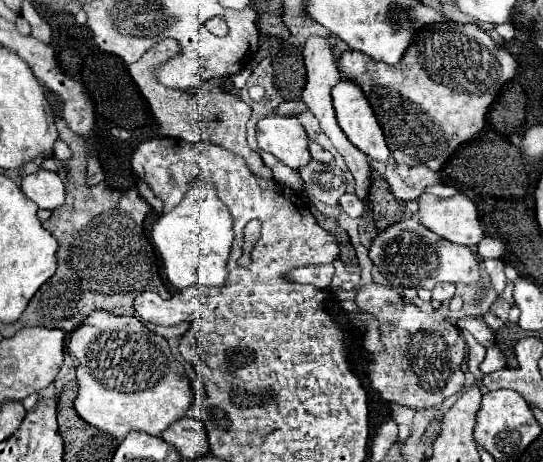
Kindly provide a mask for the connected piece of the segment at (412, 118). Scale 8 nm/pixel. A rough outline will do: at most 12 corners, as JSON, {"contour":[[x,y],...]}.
{"contour":[[474,22],[418,30],[398,64],[338,70],[394,162],[440,166],[518,64]]}

